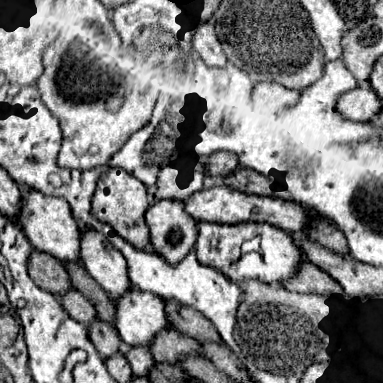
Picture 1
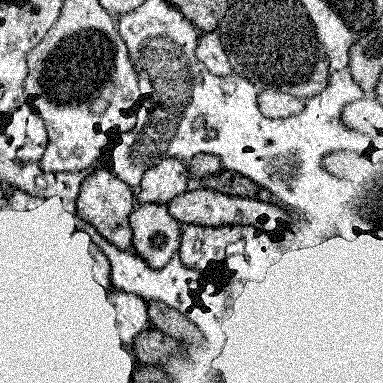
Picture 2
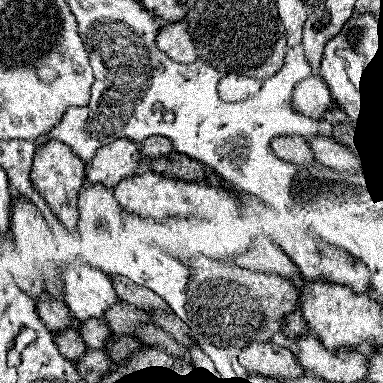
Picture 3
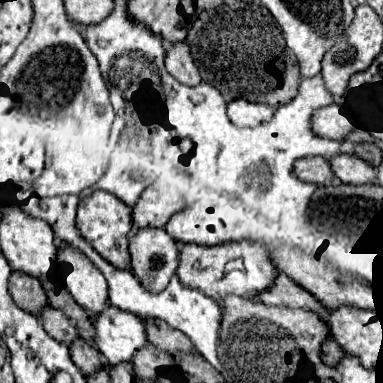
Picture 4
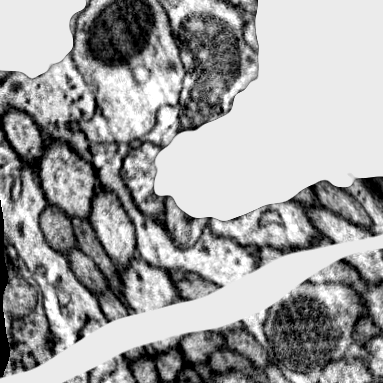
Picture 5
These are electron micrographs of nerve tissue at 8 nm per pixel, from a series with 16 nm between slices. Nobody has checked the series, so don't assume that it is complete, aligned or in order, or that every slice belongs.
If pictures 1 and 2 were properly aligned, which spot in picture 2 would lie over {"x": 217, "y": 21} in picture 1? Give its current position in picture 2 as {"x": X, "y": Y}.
{"x": 223, "y": 31}

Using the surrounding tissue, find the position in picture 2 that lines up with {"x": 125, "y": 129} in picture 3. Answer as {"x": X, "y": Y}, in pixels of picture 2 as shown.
{"x": 169, "y": 149}

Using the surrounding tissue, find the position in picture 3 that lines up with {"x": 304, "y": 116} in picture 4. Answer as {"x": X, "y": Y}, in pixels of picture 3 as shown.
{"x": 285, "y": 90}

